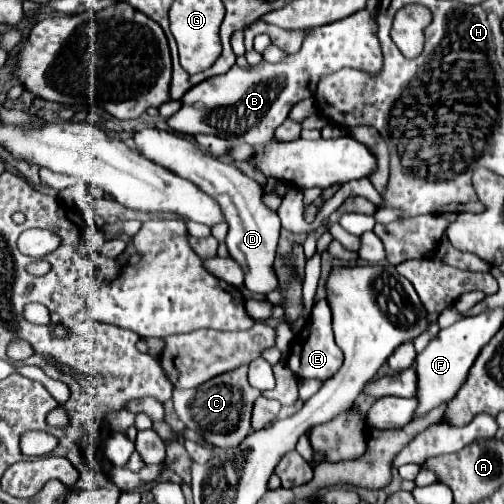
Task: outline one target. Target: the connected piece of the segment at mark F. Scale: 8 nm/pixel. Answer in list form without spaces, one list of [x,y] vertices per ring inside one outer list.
[[[489,310],[489,312],[483,312],[479,316],[463,318],[455,324],[451,324],[449,328],[439,330],[439,334],[425,346],[425,350],[421,354],[417,354],[417,360],[415,360],[417,400],[419,400],[417,416],[421,416],[421,414],[429,412],[431,408],[451,400],[457,394],[457,390],[467,380],[469,368],[473,366],[477,354],[493,338],[493,334],[501,328],[501,324],[503,324],[501,310]]]

